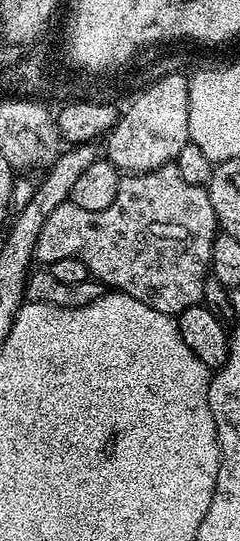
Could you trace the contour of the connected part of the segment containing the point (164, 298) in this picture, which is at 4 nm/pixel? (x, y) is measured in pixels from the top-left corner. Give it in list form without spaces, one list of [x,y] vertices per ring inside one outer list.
[[[175,163],[164,164],[152,172],[137,172],[123,177],[118,186],[118,198],[106,210],[82,210],[82,206],[66,203],[58,206],[42,226],[34,253],[41,265],[51,266],[58,258],[78,258],[89,273],[109,289],[125,292],[138,302],[146,302],[154,310],[176,318],[190,306],[204,299],[204,283],[210,279],[210,254],[218,225],[210,194],[203,184],[191,184],[178,174]]]

